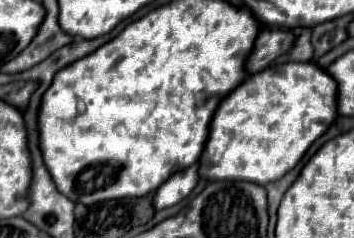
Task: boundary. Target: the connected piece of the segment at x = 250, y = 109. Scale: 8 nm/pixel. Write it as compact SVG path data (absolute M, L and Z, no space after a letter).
M311 61L271 65L247 77L215 111L199 175L207 181L243 179L259 185L281 179L335 121L335 97L335 79Z

